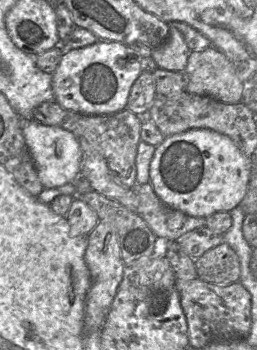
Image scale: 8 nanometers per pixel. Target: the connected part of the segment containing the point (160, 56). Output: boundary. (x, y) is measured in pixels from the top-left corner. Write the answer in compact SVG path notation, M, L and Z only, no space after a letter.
M170 27L168 39L160 46L152 48L154 66L173 72L184 72L191 53L184 36L175 27Z

